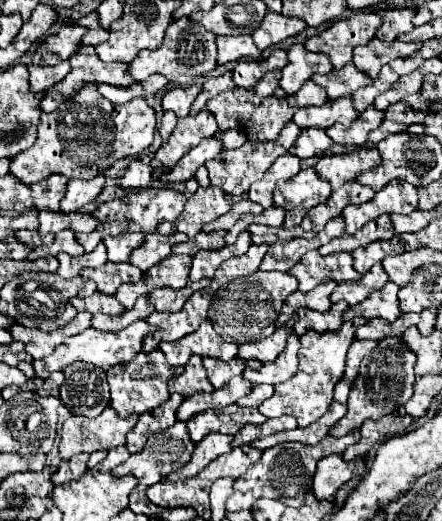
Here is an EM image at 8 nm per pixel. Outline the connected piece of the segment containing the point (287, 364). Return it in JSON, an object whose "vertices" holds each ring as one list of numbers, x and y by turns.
{"vertices":[[291,333,289,341,287,341,287,347,279,353,279,357,271,365,263,365,257,371,245,369,243,377,249,379,251,383,269,383,269,385,277,385,277,383,287,381,289,377,295,375,299,347,301,347,299,337,295,333]]}

